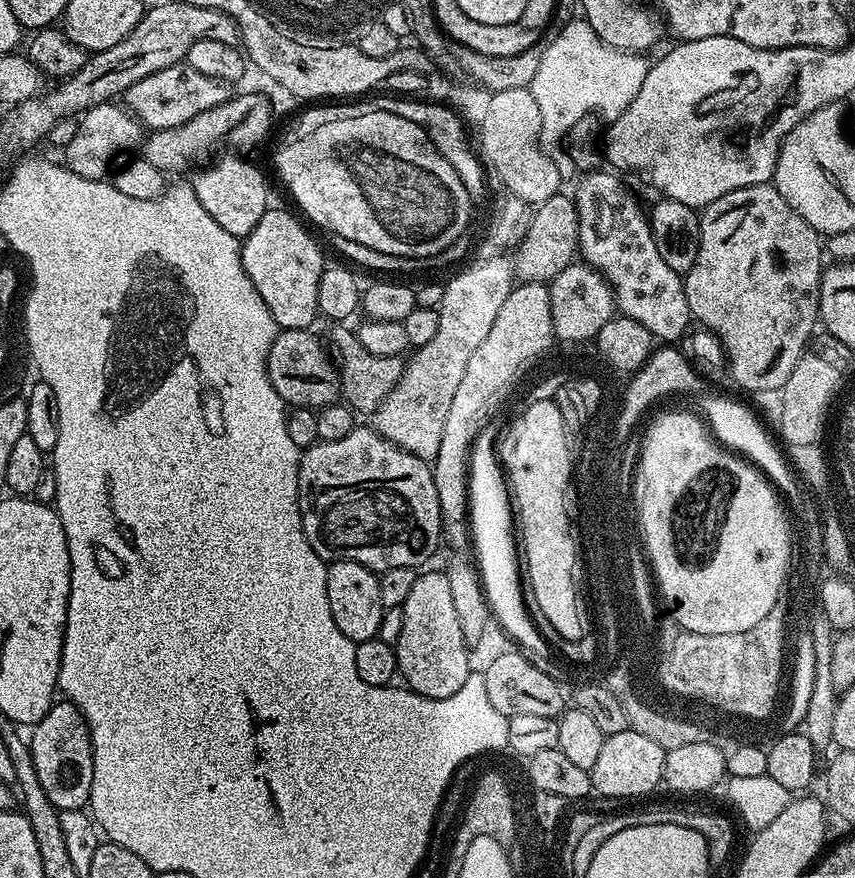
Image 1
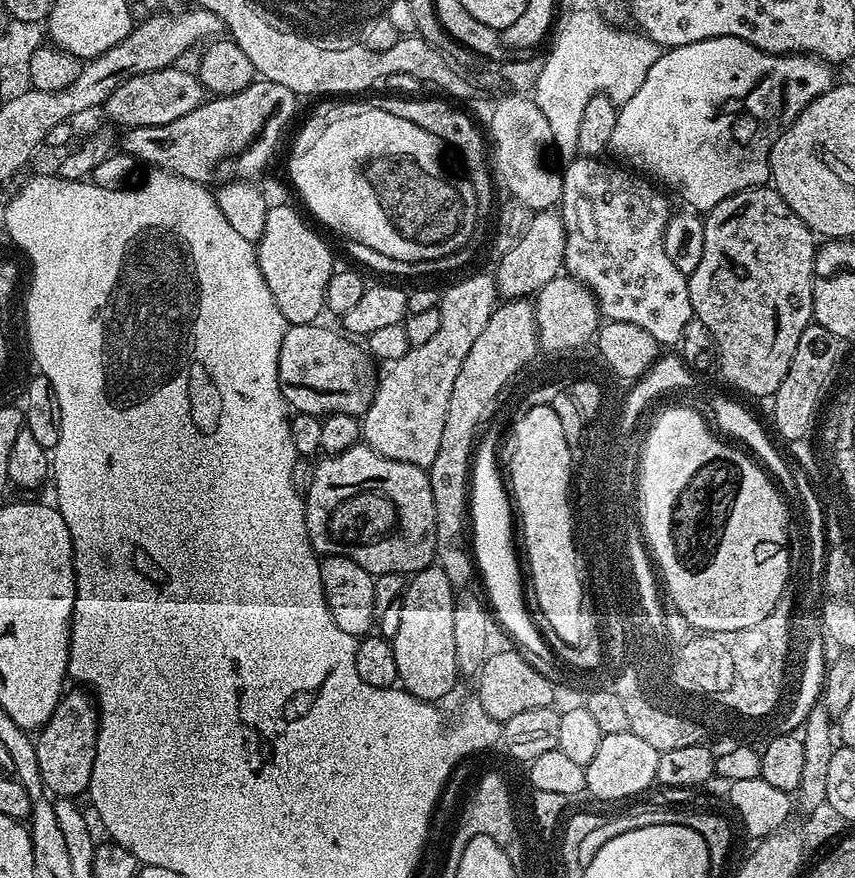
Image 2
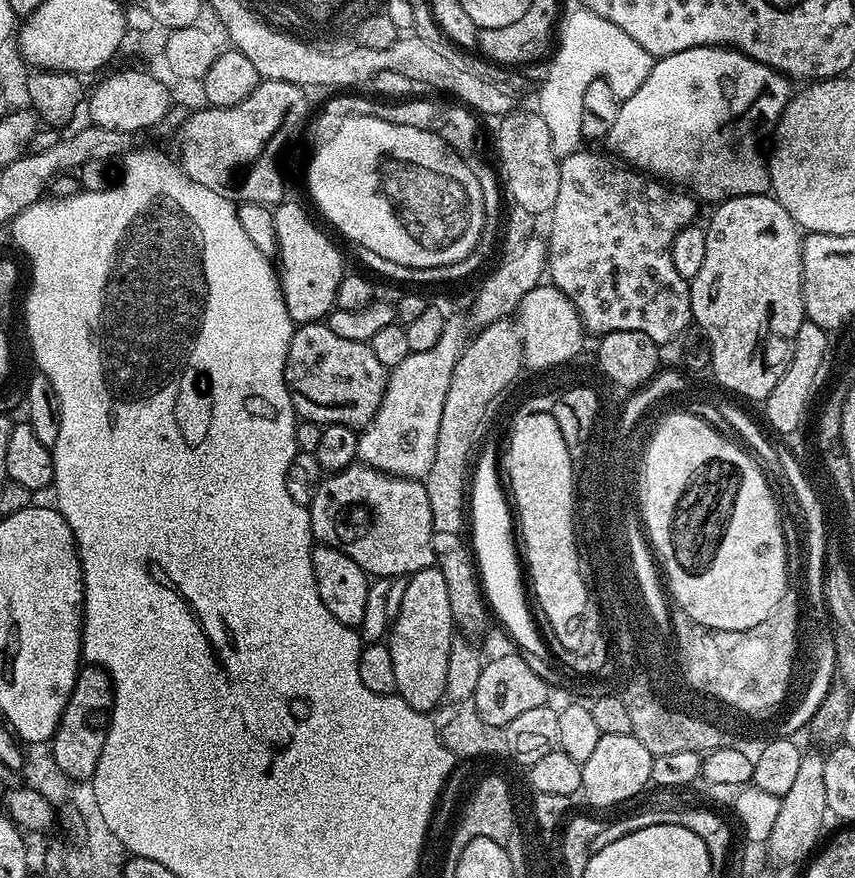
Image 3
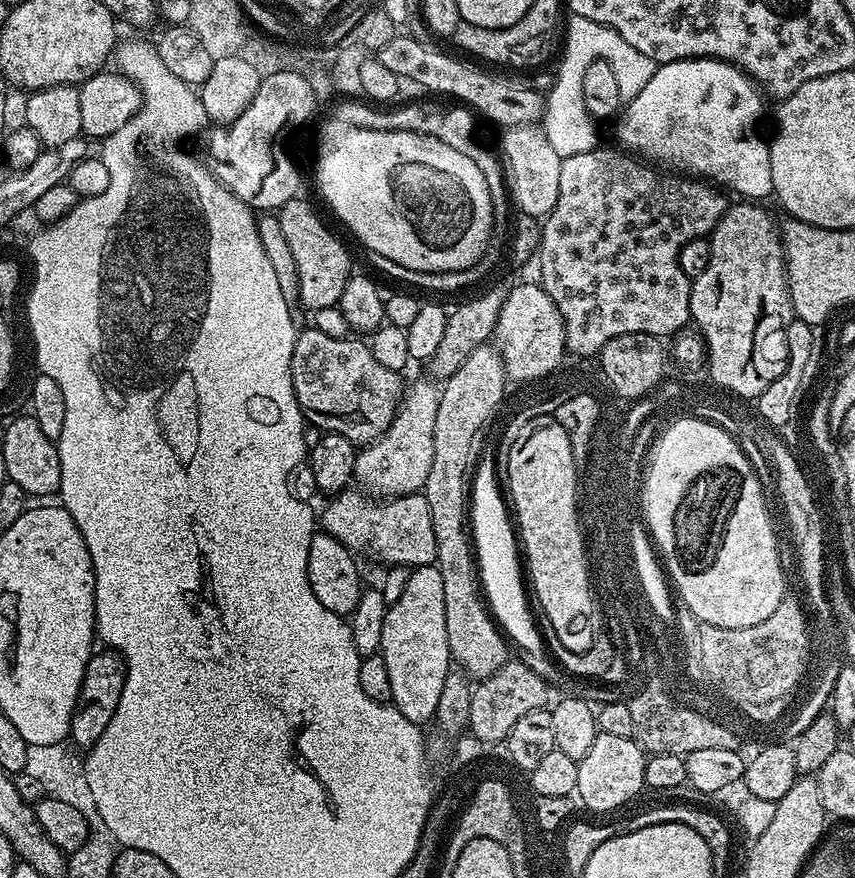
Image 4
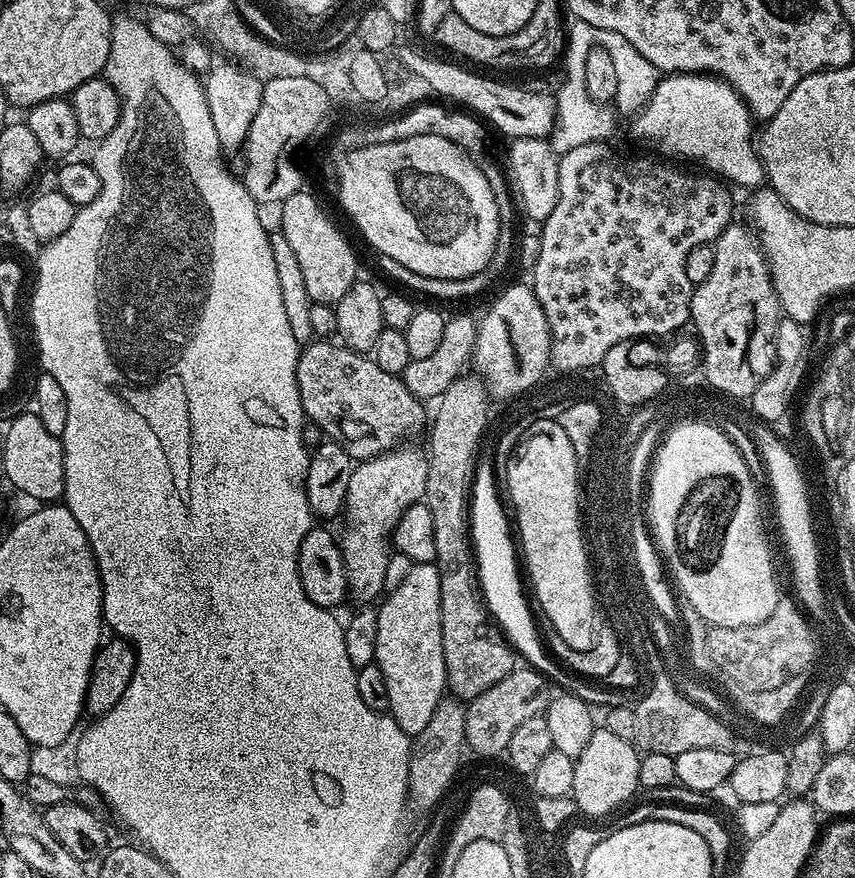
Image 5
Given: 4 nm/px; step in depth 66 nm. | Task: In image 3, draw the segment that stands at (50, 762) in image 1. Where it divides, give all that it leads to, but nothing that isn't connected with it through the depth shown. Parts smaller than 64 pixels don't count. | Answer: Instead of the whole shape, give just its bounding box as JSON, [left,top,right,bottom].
[50,666,116,782]

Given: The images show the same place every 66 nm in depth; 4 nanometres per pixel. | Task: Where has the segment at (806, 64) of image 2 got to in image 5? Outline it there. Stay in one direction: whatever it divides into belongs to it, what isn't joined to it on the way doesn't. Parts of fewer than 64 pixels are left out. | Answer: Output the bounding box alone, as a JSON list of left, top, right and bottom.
[630,72,765,190]

